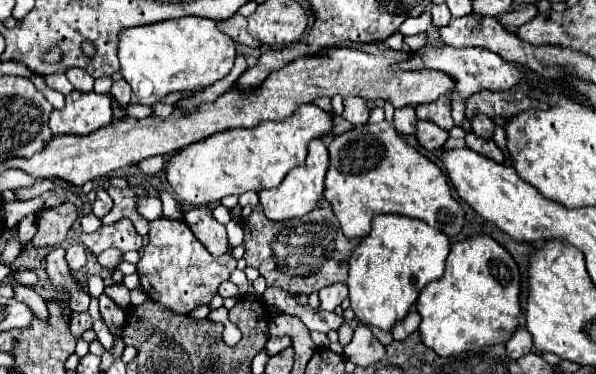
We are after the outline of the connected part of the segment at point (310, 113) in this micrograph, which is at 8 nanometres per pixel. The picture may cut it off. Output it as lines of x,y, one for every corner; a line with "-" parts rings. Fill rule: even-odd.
305,104
279,122
269,120
253,128
229,128
217,132
173,154
165,170
167,182
181,202
193,206
207,206
229,194
241,196
247,190
257,192
263,188
275,188
293,166
305,162
309,142
327,136
331,120
333,114
327,114
313,104

